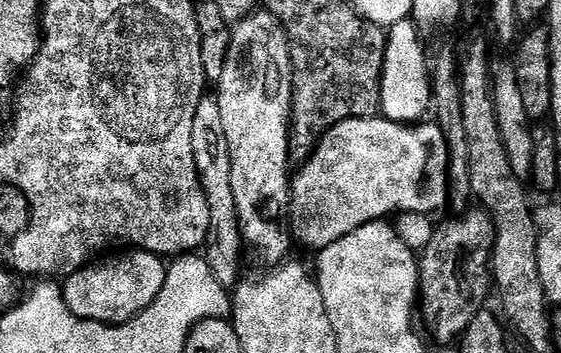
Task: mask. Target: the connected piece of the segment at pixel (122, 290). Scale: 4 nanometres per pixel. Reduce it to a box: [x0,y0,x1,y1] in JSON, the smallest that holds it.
[63,248,168,326]

